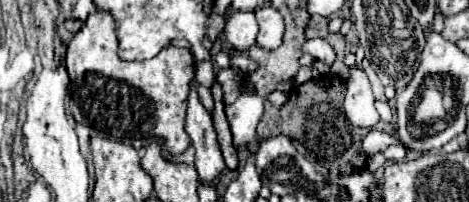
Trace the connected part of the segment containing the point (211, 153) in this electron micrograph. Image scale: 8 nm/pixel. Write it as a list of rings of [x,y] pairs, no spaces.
[[[197,82],[191,84],[185,132],[189,134],[191,144],[195,146],[195,168],[199,174],[199,182],[209,184],[223,172],[225,162],[223,162],[223,154],[215,136],[211,114],[197,100],[195,86]]]

